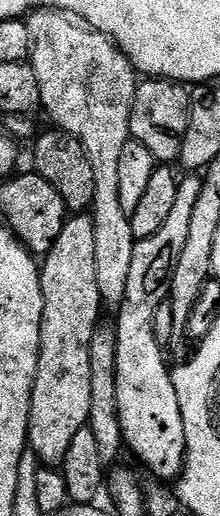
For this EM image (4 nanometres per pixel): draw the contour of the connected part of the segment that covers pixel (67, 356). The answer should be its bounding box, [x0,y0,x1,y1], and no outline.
[28,213,102,469]

